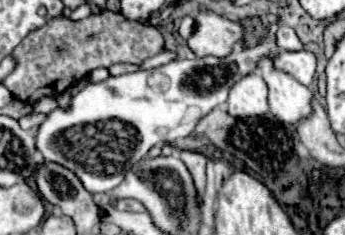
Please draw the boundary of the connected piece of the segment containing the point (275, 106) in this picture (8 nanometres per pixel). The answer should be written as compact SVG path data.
M262 59L258 71L262 73L270 95L270 111L272 115L286 125L298 125L302 119L312 115L312 89L300 85L294 77L274 71L272 59Z

